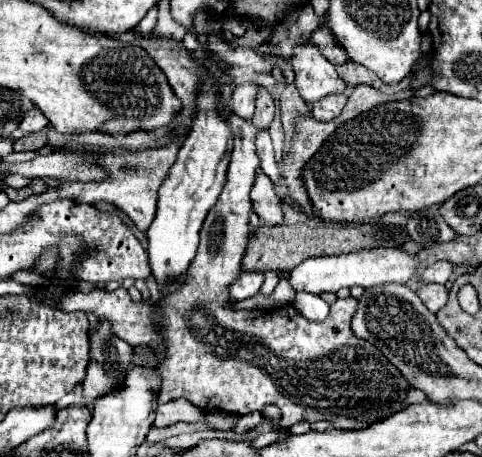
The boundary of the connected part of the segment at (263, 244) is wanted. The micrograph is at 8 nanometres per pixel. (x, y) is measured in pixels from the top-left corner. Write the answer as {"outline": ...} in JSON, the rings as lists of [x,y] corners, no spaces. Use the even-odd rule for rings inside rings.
{"outline":[[[365,222],[365,224],[349,224],[349,228],[341,228],[337,224],[281,224],[281,226],[263,226],[249,236],[249,244],[245,256],[241,260],[241,272],[291,272],[303,260],[311,256],[335,256],[359,252],[365,248],[397,248],[403,242],[405,226],[401,224],[381,224],[381,222]]]}

